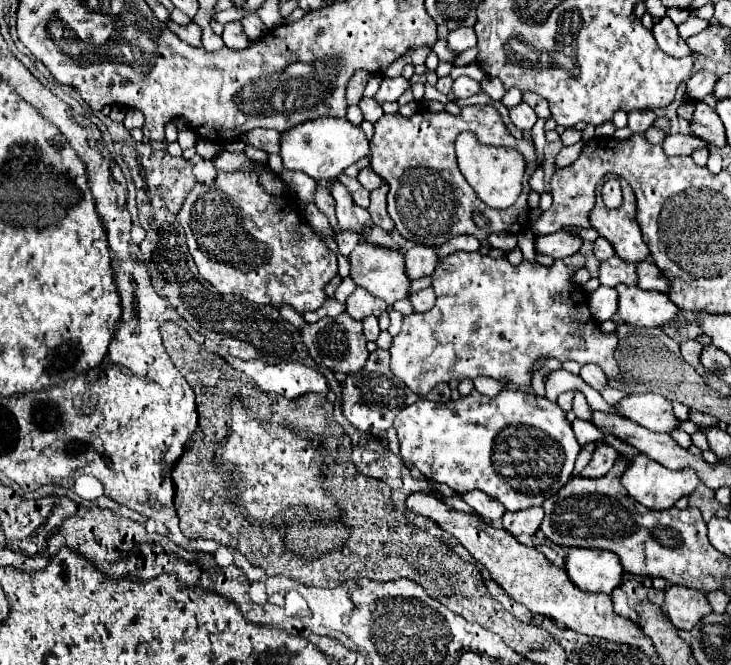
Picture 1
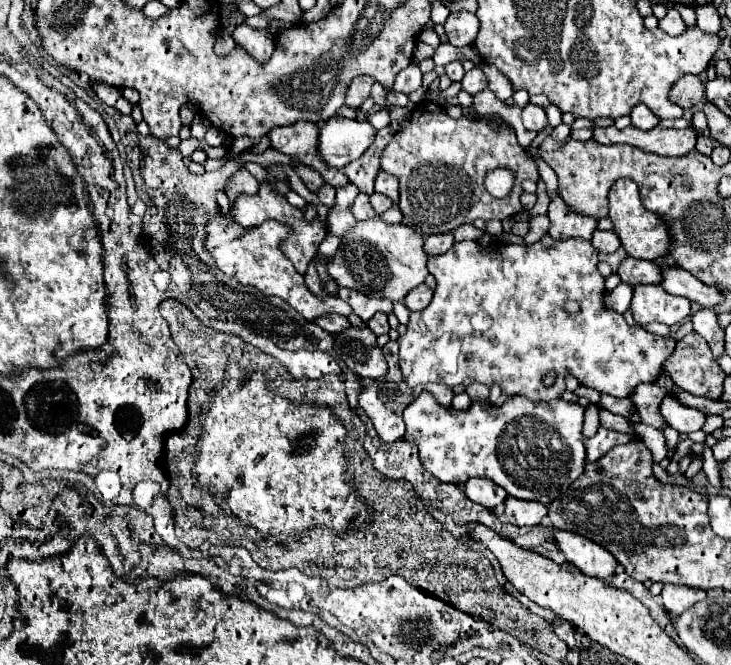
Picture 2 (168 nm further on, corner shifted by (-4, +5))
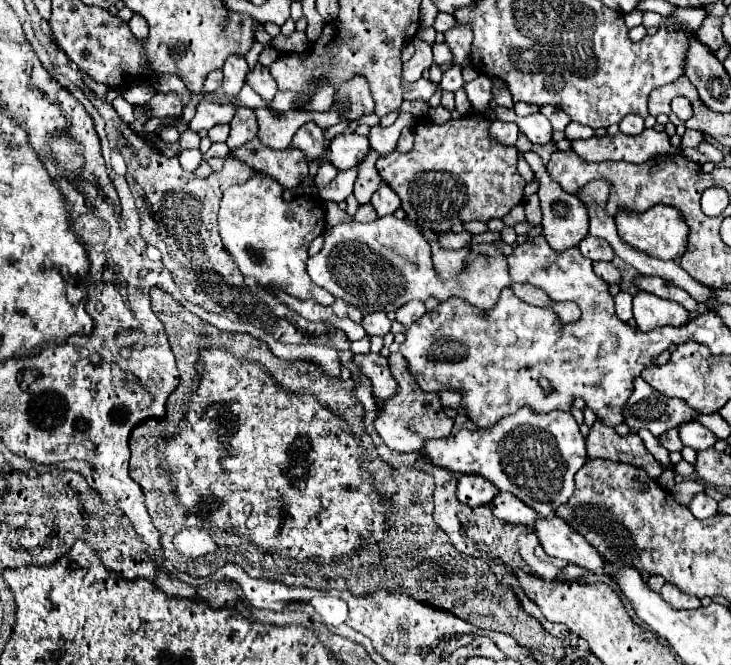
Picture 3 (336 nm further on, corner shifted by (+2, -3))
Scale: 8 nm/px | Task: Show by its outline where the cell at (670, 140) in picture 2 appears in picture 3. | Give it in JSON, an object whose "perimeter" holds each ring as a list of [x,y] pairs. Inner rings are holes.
{"perimeter":[[[644,130],[640,136],[626,136],[618,132],[616,136],[592,136],[588,140],[574,140],[572,150],[588,162],[604,160],[624,160],[632,164],[644,164],[652,156],[672,156],[680,154],[682,146],[674,146],[666,132]]]}

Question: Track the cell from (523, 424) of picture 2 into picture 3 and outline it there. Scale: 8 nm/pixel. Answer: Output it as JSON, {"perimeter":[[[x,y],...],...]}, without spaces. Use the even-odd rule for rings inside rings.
{"perimeter":[[[520,408],[516,414],[504,416],[492,428],[478,430],[476,434],[460,430],[440,440],[426,440],[424,454],[434,466],[446,468],[452,474],[484,476],[500,492],[510,492],[528,504],[540,518],[552,516],[572,496],[574,474],[588,462],[584,436],[570,412],[538,414],[532,408]]]}

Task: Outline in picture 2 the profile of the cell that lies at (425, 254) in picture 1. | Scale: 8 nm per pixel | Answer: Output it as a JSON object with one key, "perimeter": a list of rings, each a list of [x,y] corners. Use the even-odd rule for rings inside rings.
{"perimeter":[[[446,232],[446,234],[432,234],[432,236],[426,238],[426,252],[428,252],[430,256],[436,256],[436,254],[446,252],[452,244],[454,244],[452,232]]]}

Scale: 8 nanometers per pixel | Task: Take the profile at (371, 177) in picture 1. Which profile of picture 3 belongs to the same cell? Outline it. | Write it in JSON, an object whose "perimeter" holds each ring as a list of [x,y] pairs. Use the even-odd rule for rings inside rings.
{"perimeter":[[[382,184],[382,188],[376,190],[372,196],[372,204],[374,204],[378,216],[386,216],[386,214],[392,214],[396,208],[400,208],[400,198],[396,196],[396,192],[390,186]]]}

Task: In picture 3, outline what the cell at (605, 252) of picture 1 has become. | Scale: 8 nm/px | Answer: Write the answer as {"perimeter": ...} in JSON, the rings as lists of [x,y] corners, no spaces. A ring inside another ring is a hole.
{"perimeter":[[[586,236],[580,244],[578,244],[582,256],[594,260],[594,262],[600,262],[600,260],[612,260],[614,258],[614,250],[612,246],[606,242],[606,240],[600,240],[600,238],[592,238],[592,236]]]}

